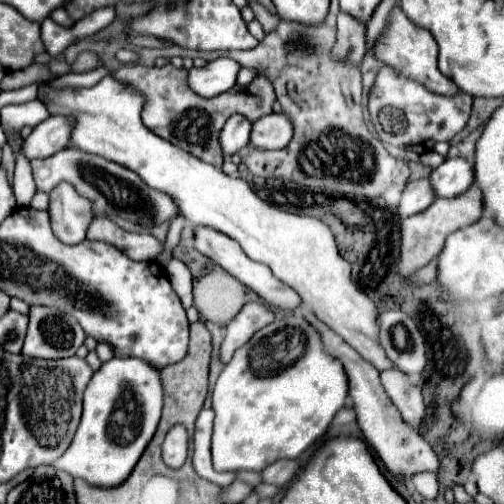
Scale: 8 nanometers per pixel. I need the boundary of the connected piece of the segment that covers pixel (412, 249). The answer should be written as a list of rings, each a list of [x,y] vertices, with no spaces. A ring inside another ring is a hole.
[[[476,183],[464,191],[458,197],[450,197],[450,199],[436,199],[426,211],[416,213],[412,217],[402,219],[402,253],[400,253],[400,275],[412,275],[414,271],[418,271],[420,267],[428,265],[434,257],[440,255],[446,237],[452,231],[458,231],[460,227],[472,225],[474,221],[478,221],[482,217],[482,209],[484,209],[484,201],[482,201],[482,191],[476,187]]]

